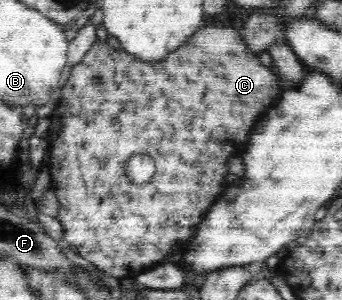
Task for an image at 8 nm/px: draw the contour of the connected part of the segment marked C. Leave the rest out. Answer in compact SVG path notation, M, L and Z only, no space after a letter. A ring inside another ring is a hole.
M207 23L199 28L197 32L193 32L193 36L189 36L185 40L185 44L181 44L177 50L169 52L165 56L165 60L161 60L161 62L141 62L137 56L125 52L122 48L113 49L105 40L98 39L87 50L83 60L79 64L72 66L70 76L65 84L65 88L63 88L63 96L55 104L55 108L57 108L55 114L57 116L55 114L50 116L53 128L57 132L63 132L63 134L47 134L47 138L49 138L49 161L47 166L51 171L51 188L57 194L59 204L63 206L59 210L59 222L63 224L63 238L69 242L71 248L75 248L74 251L79 256L91 262L103 274L114 276L119 280L135 278L139 273L143 272L145 266L155 264L155 262L159 264L161 260L167 260L171 252L183 252L187 242L189 242L189 238L192 239L194 237L197 227L201 224L201 220L209 212L209 207L216 202L217 197L228 186L226 182L226 176L229 174L228 157L242 157L245 148L247 148L246 142L252 134L254 124L279 96L281 96L281 90L279 89L277 77L273 75L269 67L265 67L259 61L257 54L253 54L247 48L243 37L232 27L216 26L215 24ZM67 116L115 116L115 118L67 118ZM133 154L149 154L155 160L155 166L157 166L153 178L147 184L143 184L143 186L135 186L133 182L127 180L127 174L125 174L125 164L127 164L127 160Z

